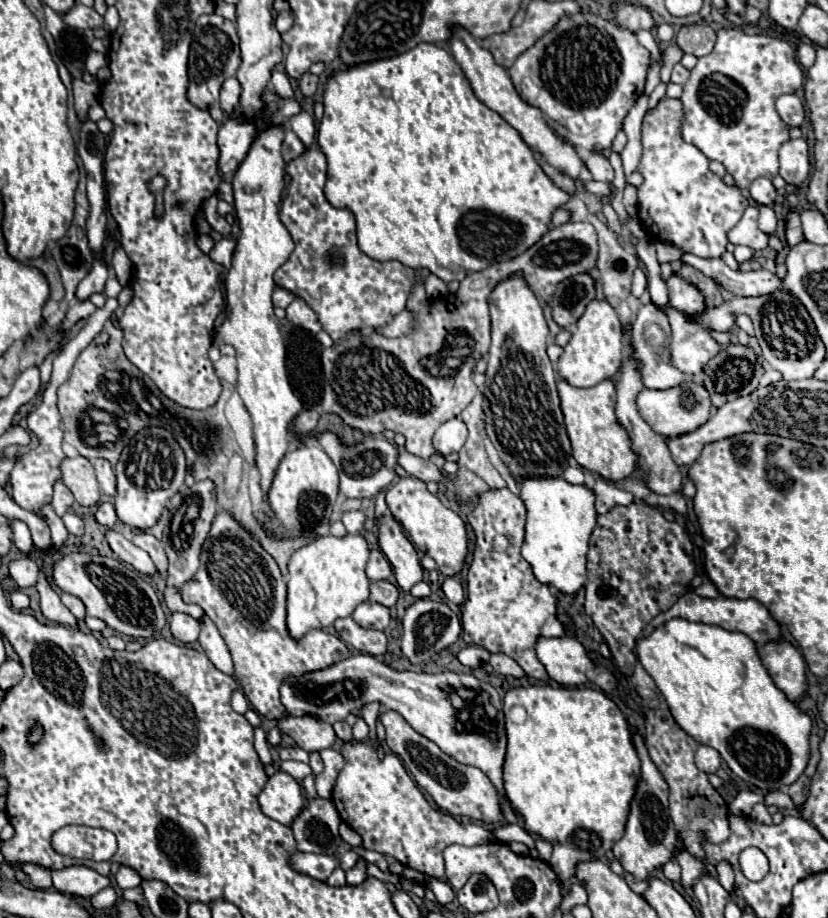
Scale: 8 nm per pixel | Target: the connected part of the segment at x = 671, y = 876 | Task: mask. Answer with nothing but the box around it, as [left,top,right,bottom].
[663,860,681,882]

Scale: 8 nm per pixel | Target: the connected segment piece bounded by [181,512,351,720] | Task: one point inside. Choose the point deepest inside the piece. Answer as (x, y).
(243, 592)

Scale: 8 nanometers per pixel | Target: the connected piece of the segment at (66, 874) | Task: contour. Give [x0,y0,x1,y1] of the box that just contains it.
[53,866,111,898]

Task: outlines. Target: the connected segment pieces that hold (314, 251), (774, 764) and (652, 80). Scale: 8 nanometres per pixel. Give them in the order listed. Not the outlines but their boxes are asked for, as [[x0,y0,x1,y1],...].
[[275,148,415,340],[635,618,811,792],[645,56,663,94]]

